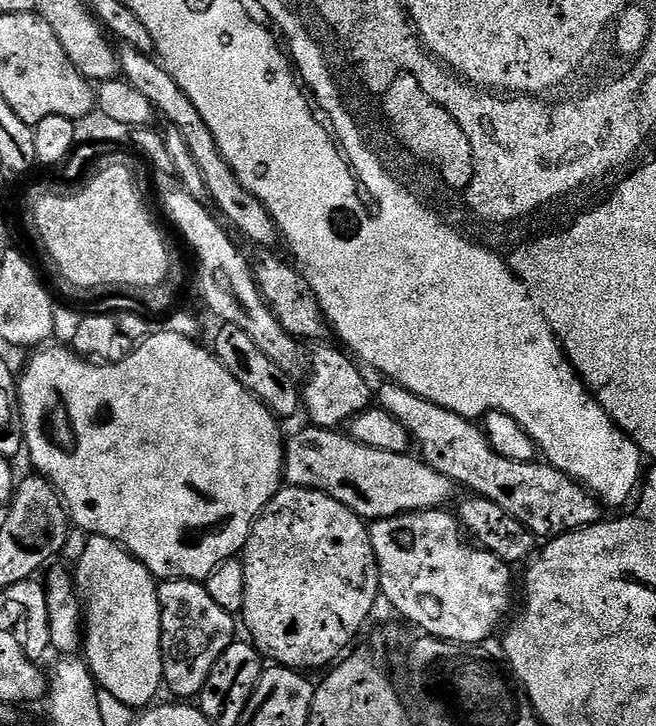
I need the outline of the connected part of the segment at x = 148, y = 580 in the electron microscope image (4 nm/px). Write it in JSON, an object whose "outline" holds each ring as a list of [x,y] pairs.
{"outline":[[[92,536],[75,565],[74,580],[86,609],[86,663],[97,685],[132,708],[151,705],[164,678],[157,578],[115,540]]]}

